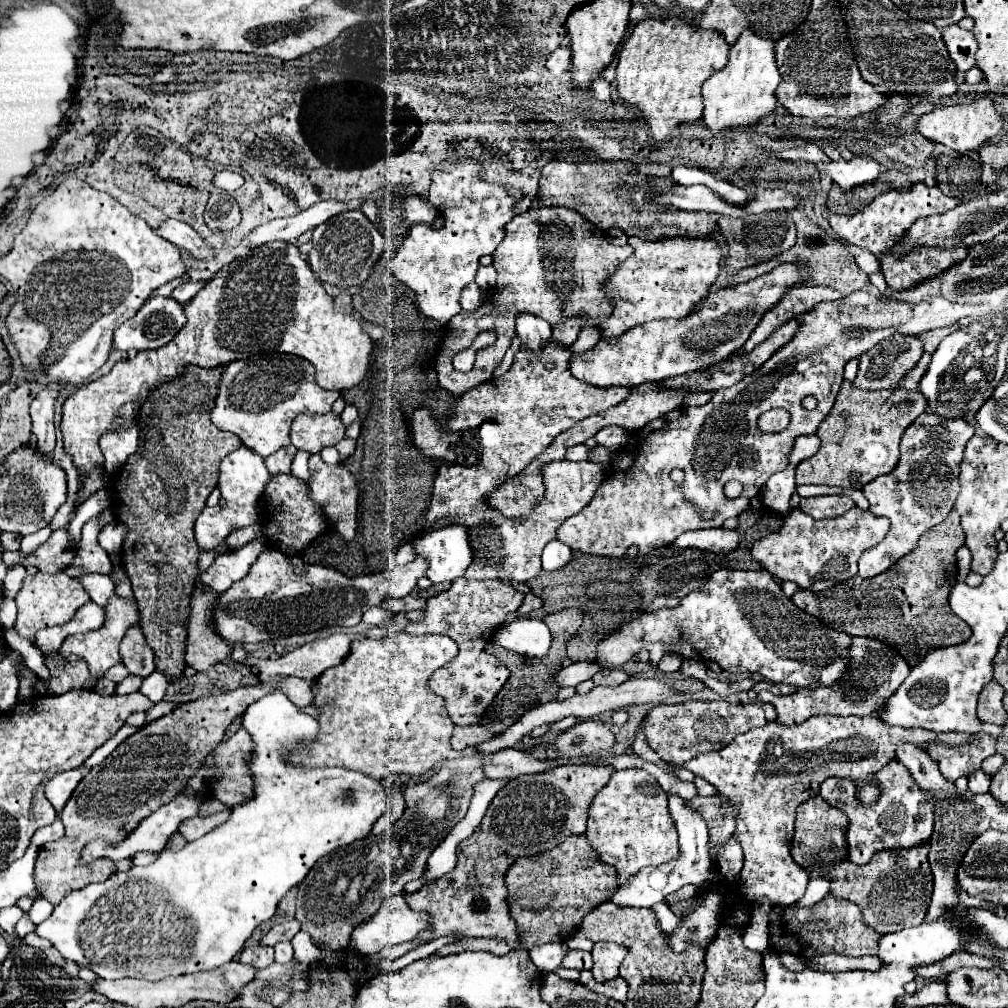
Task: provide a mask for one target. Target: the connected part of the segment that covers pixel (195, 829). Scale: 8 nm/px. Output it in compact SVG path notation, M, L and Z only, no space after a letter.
M222 811L222 813L216 813L216 815L210 815L210 817L192 817L188 821L184 821L180 827L178 827L178 833L184 835L184 839L190 843L202 835L206 835L208 831L212 831L214 827L218 827L218 823L224 823L228 819L230 811Z

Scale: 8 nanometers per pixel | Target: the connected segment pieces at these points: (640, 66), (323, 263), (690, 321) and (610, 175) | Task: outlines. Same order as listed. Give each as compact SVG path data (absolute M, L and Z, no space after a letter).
M670 17L664 21L640 21L624 41L616 67L616 89L620 99L640 109L650 125L654 141L664 141L670 131L682 123L702 119L702 83L726 65L728 45L716 31L702 31L694 25Z
M344 211L314 229L308 263L322 283L346 291L350 287L362 285L370 277L374 265L382 259L384 253L386 253L386 239L362 215L362 211Z
M782 263L770 273L748 283L710 293L696 313L686 319L666 319L642 323L616 339L600 339L600 343L582 355L570 359L570 373L596 387L626 385L634 387L646 381L664 381L674 375L700 371L736 353L756 329L766 311L770 311L790 287L806 281L806 271L798 271L794 263Z
M550 161L542 169L540 179L540 203L542 205L566 205L588 217L598 229L606 231L610 227L622 229L628 237L639 237L645 241L657 241L667 237L704 237L716 229L716 221L710 213L686 213L666 205L648 203L646 191L650 187L668 189L672 179L652 179L642 177L636 167L628 161L610 163L560 163Z

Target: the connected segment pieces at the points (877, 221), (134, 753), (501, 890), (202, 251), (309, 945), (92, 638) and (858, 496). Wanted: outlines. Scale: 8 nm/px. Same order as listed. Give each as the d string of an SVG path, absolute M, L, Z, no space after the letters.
M916 183L912 187L910 193L898 193L898 191L886 191L884 195L876 197L868 207L864 207L862 211L856 211L852 217L848 215L838 215L838 213L830 213L830 225L834 229L834 233L852 245L858 247L866 247L868 251L872 251L874 255L880 253L890 253L898 247L898 241L902 239L904 231L918 219L922 217L930 217L936 213L944 213L954 209L958 203L962 203L960 199L948 197L944 195L938 187L928 187L924 183Z
M260 683L254 687L238 687L220 695L202 697L194 703L184 703L128 737L106 757L104 763L92 767L60 813L66 835L54 843L46 843L38 853L34 879L42 897L52 905L58 905L70 891L84 889L96 881L106 881L114 873L114 863L98 859L90 865L82 865L82 847L98 837L122 841L144 817L170 803L182 791L184 781L200 769L206 755L222 743L228 725L242 715L248 705L270 691L270 683Z
M562 765L548 769L544 773L534 773L534 775L520 775L512 781L508 781L498 795L492 799L488 813L476 833L462 841L458 845L458 863L456 867L430 883L428 887L422 887L416 893L406 895L406 903L414 911L426 911L430 915L428 927L418 933L414 943L428 943L444 935L460 933L460 937L492 937L492 939L502 939L512 947L514 951L518 949L518 935L516 935L516 923L510 917L508 911L508 891L504 885L504 873L506 869L522 855L536 855L548 849L554 849L558 843L562 843L570 835L580 835L586 831L586 819L588 819L588 807L594 799L594 795L604 787L604 783L610 779L614 769L610 765Z
M168 219L160 229L156 229L156 233L160 237L164 237L166 241L178 245L180 249L188 251L198 261L212 261L216 257L214 249L208 247L204 243L204 239L188 223L182 223L182 221L176 221L176 219Z
M300 931L300 933L294 935L292 947L294 947L294 957L296 957L302 965L306 965L306 967L310 967L310 965L316 963L316 961L322 961L322 955L320 955L318 947L314 947L310 935L306 935L304 931Z
M114 593L108 601L108 605L104 607L106 611L106 623L98 629L98 631L88 631L88 633L78 633L78 635L72 635L64 641L64 645L60 647L60 653L64 657L70 657L70 655L78 655L82 659L88 661L88 667L90 667L90 673L94 677L102 677L112 665L120 663L119 646L126 635L127 630L140 621L140 613L138 613L138 605L134 599L122 599L118 593Z
M846 489L846 491L830 491L830 493L846 493L852 497L852 501L860 507L860 509L868 509L868 499L864 497L864 493L860 489Z

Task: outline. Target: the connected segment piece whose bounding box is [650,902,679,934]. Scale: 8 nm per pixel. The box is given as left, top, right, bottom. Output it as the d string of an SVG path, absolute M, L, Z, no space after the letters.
M665 902L654 904L650 909L656 914L664 933L670 934L678 928L679 919Z

